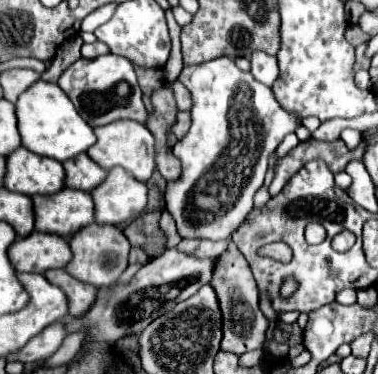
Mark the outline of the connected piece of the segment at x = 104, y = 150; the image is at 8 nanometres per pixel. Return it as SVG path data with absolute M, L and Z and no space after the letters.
M122 119L110 125L102 125L98 129L94 129L96 133L96 143L86 151L90 159L94 159L102 169L110 169L110 167L124 167L126 171L130 171L130 175L138 181L148 181L150 175L156 169L154 163L154 135L148 131L146 125L130 121L130 119Z

